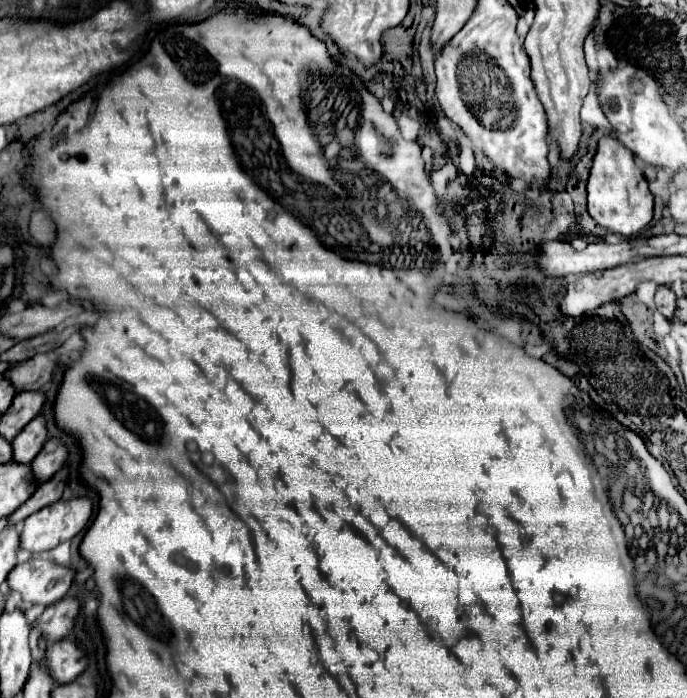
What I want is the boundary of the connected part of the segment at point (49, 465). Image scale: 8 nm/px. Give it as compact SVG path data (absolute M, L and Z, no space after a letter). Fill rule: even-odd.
M49 439L43 445L43 451L31 463L31 467L35 467L35 475L39 475L39 481L43 483L51 479L51 475L59 471L59 467L63 467L67 455L69 455L69 449L61 439Z

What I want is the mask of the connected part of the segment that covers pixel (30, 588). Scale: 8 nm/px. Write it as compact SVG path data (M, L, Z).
M33 557L19 563L7 577L9 587L23 595L27 603L51 605L67 595L75 577L73 567L59 565L51 559Z

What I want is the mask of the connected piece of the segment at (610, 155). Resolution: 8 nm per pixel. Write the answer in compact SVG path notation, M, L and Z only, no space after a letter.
M603 137L597 145L591 175L587 181L587 211L599 227L623 237L639 235L653 219L653 195L645 177L639 173L631 151L615 137Z

